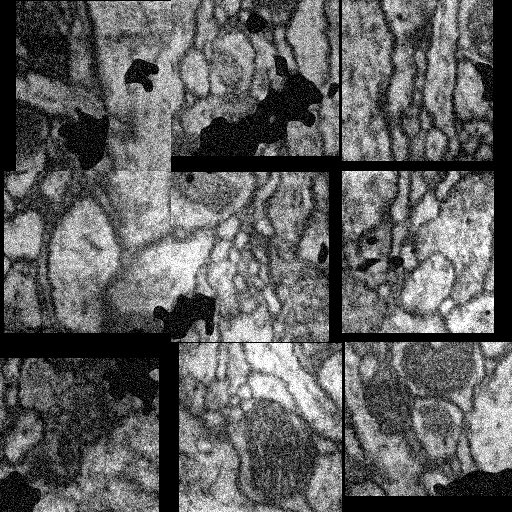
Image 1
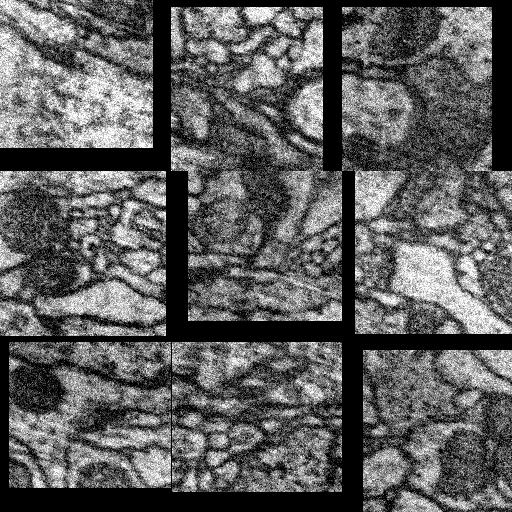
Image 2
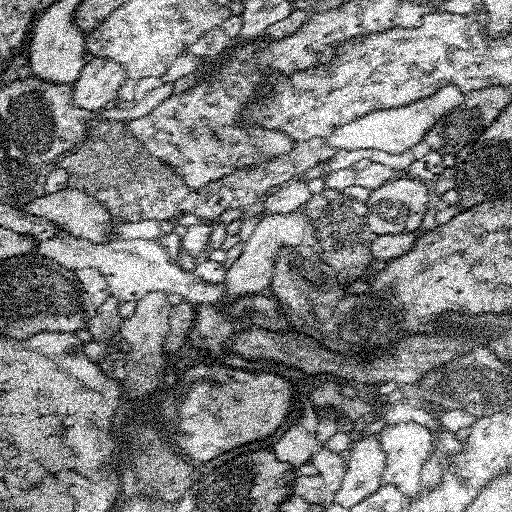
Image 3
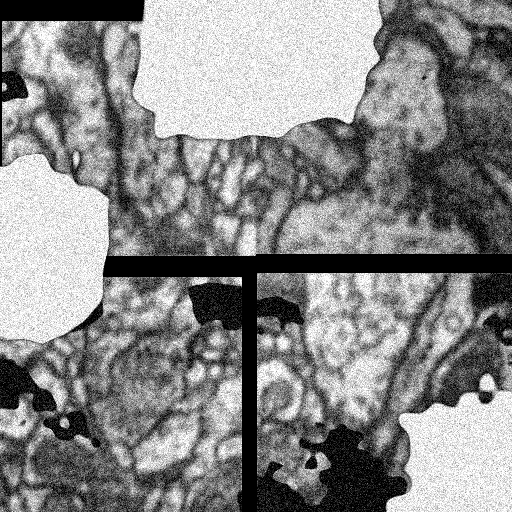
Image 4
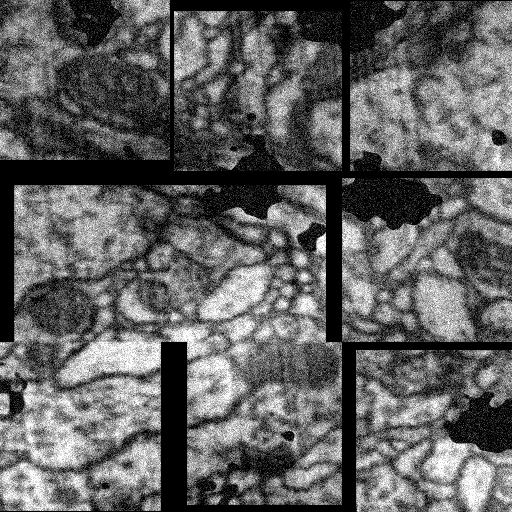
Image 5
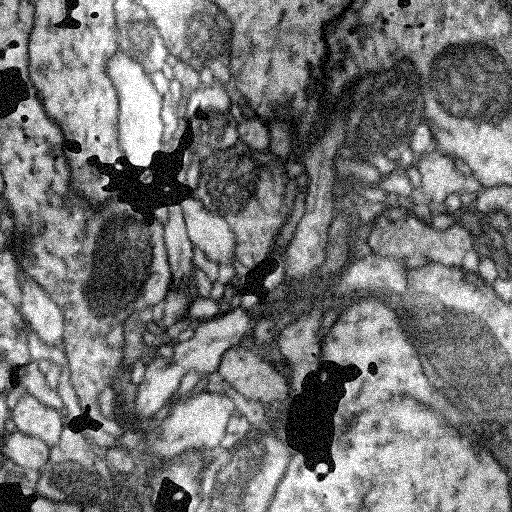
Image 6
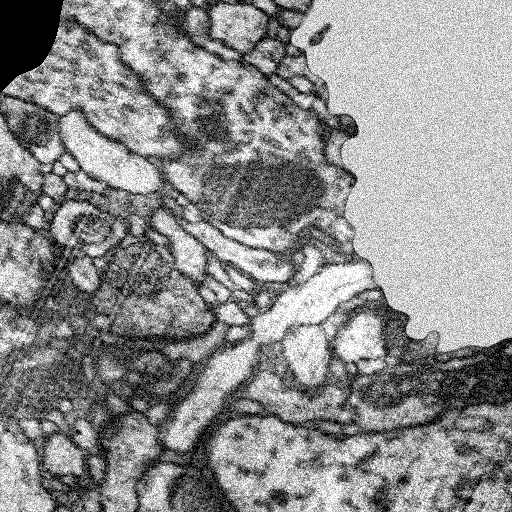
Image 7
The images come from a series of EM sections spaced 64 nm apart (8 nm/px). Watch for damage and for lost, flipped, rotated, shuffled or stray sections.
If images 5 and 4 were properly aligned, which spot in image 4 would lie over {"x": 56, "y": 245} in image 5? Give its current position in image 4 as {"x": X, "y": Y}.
{"x": 342, "y": 303}

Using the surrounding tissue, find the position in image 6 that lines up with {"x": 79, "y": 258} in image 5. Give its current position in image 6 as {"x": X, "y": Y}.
{"x": 251, "y": 55}

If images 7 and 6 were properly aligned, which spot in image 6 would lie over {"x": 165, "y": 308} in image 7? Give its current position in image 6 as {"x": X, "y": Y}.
{"x": 256, "y": 219}

